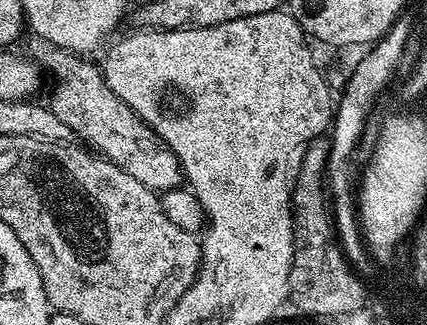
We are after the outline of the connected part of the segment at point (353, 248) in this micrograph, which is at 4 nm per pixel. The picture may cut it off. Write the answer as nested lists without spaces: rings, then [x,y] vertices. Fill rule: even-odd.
[[[407,17],[396,19],[395,24],[383,34],[382,39],[375,40],[370,51],[353,70],[346,76],[346,84],[342,88],[343,96],[338,96],[337,106],[333,111],[333,126],[329,131],[331,148],[327,154],[327,169],[325,172],[325,191],[329,196],[329,210],[335,228],[335,238],[339,248],[343,251],[343,256],[351,266],[352,273],[359,279],[374,279],[377,275],[377,264],[371,258],[370,251],[367,250],[367,243],[363,239],[363,231],[359,228],[359,204],[357,202],[357,183],[351,180],[351,158],[355,155],[355,146],[359,143],[359,138],[363,135],[363,126],[367,123],[367,114],[371,111],[371,106],[375,103],[375,98],[387,87],[387,82],[395,75],[395,66],[399,63],[399,58],[403,55],[403,50],[407,47],[407,42],[411,39],[411,23]]]

